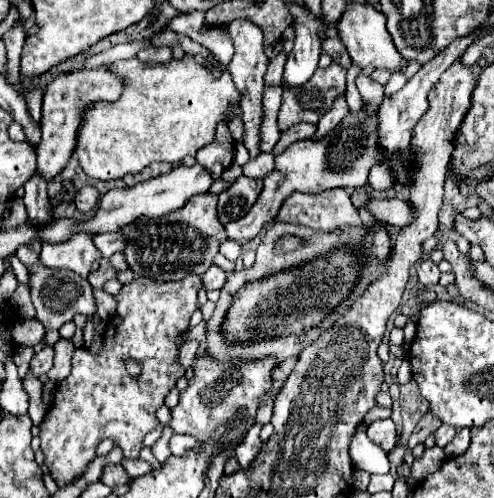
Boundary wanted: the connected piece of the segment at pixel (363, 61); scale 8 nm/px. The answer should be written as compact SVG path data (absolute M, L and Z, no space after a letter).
M350 4L346 8L346 12L342 14L342 18L338 20L336 28L340 30L340 38L352 58L354 64L358 64L360 68L366 66L374 66L374 68L386 68L390 72L402 72L402 68L406 68L406 60L400 56L400 52L396 50L392 36L386 30L386 18L382 12L374 10L372 6L366 4Z

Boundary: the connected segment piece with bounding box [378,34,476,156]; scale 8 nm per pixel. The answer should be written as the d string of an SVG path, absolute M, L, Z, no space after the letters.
M470 34L470 36L464 36L460 40L454 40L444 52L440 52L440 56L432 58L428 64L424 64L410 80L408 84L398 90L396 94L392 96L386 96L384 98L384 104L380 106L380 128L378 128L378 134L380 134L380 146L388 152L388 156L396 150L406 150L410 146L410 138L412 138L412 128L418 124L418 120L424 116L424 112L428 110L428 92L432 90L432 86L438 82L440 74L452 66L452 62L456 58L460 58L464 54L464 50L472 44L472 40L476 38L476 34Z

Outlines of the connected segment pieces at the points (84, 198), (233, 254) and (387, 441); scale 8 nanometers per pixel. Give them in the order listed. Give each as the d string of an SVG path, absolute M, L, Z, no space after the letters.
M84 186L78 190L76 198L74 198L74 204L76 208L82 212L82 214L88 214L96 208L98 204L98 190L94 186Z
M226 240L226 242L220 246L220 252L222 252L228 260L232 260L232 262L238 260L238 256L242 254L242 250L244 250L244 246L238 246L236 240Z
M388 418L388 420L376 420L376 422L372 422L368 426L368 436L384 452L390 452L390 450L394 450L398 434L396 434L396 428L394 428L394 422Z

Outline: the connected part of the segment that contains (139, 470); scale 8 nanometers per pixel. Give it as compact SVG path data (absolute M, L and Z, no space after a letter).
M122 460L122 466L130 474L130 478L138 478L138 476L146 474L148 470L152 470L152 466L144 460Z

